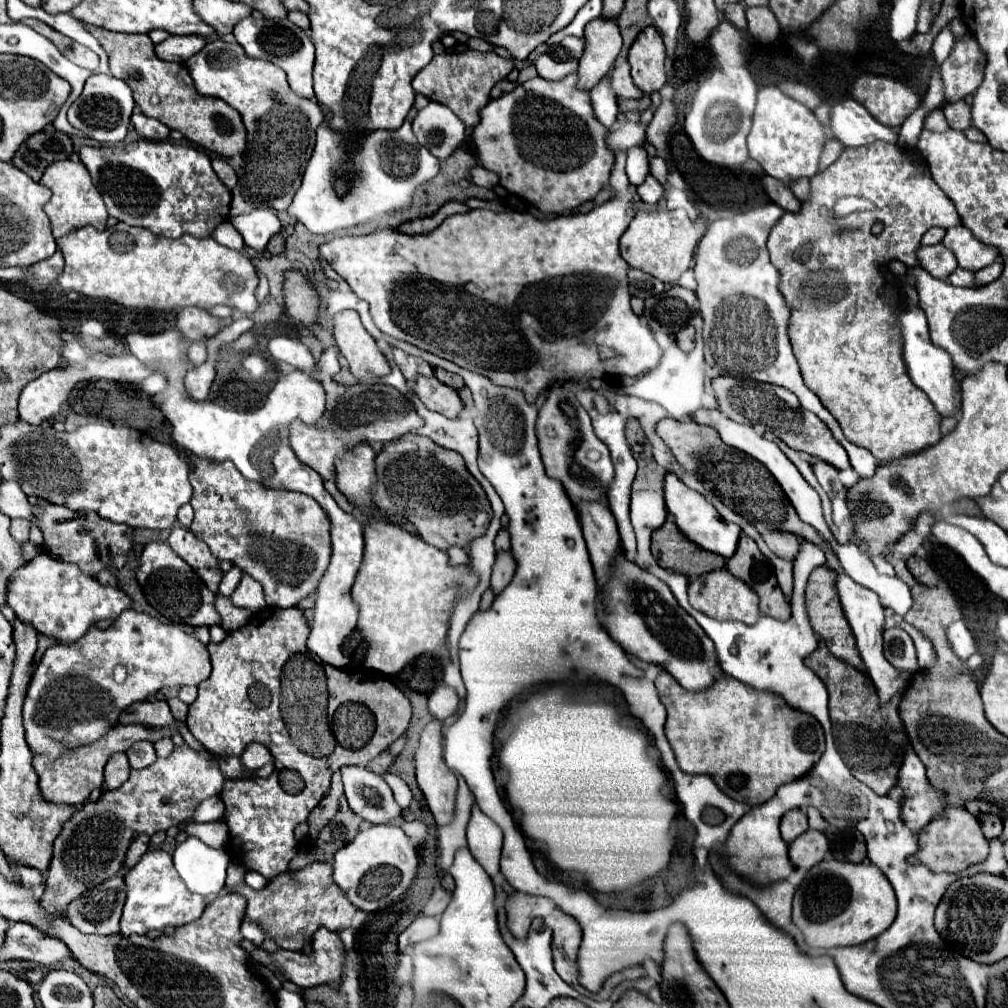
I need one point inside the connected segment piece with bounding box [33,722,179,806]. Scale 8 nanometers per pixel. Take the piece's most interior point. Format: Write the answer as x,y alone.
69,780

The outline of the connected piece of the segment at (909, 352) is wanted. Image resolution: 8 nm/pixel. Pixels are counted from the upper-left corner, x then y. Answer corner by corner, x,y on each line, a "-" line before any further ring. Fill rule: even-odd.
919,306
907,308
905,312
901,312
897,322
899,322
901,334
903,334
903,358
905,358
905,364
907,364
911,380
931,398
931,402
935,404
935,408
943,416
951,416
955,412
955,408
957,408
955,394
959,390
951,356
943,348
939,348
939,346
935,346
931,342
927,318
925,318
925,312

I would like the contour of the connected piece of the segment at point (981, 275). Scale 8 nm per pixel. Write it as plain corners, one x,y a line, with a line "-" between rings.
997,258
991,266
987,266
987,268
979,270
979,272
975,272
975,284
977,284
977,286
985,286
985,284
993,282
995,278
999,278
1001,272
1003,272
1003,260

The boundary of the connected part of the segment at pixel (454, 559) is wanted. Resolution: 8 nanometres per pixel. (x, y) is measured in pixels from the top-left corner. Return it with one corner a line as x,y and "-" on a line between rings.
449,548
447,554
449,554
449,562
451,562
453,566
469,564
469,556
467,556
467,552
465,552
463,548

